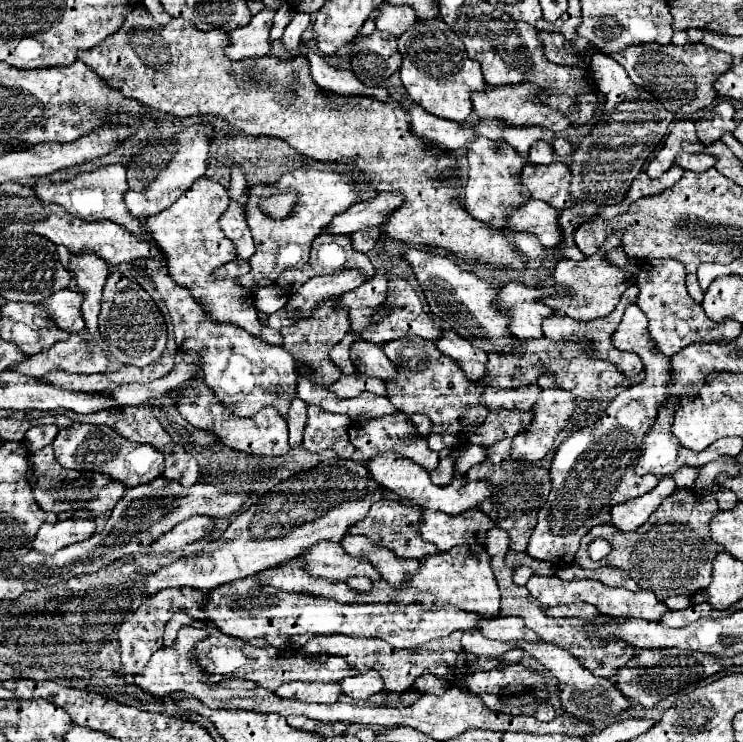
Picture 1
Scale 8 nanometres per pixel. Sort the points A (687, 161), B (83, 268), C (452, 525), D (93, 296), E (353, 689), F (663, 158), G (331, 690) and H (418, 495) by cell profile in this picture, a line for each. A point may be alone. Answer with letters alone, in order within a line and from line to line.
A
B D
C
E
F
G
H

